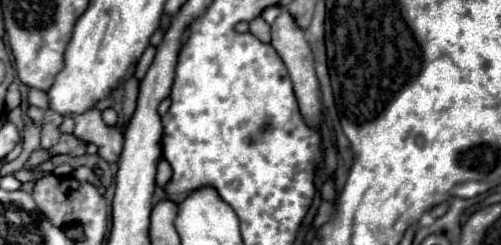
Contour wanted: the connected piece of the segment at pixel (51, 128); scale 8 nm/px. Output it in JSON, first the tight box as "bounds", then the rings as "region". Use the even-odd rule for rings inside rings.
{"bounds":[42,112,62,152],"region":[[[52,112],[52,122],[48,122],[48,124],[44,124],[44,130],[42,130],[42,148],[46,150],[46,152],[50,152],[54,146],[56,146],[56,142],[58,142],[58,138],[60,138],[60,132],[58,132],[58,124],[60,124],[60,120],[62,120],[62,116],[56,116],[54,112]]]}

